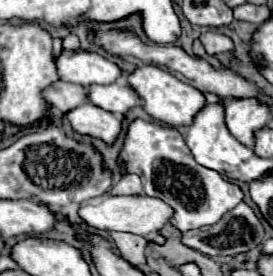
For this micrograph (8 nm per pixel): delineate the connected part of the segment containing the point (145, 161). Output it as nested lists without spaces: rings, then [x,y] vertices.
[[[136,118],[126,130],[126,140],[118,156],[118,164],[122,174],[140,176],[144,196],[160,198],[174,210],[170,222],[180,232],[216,224],[228,210],[236,208],[244,200],[244,192],[238,182],[228,180],[212,168],[200,166],[186,146],[180,130],[168,124]]]

